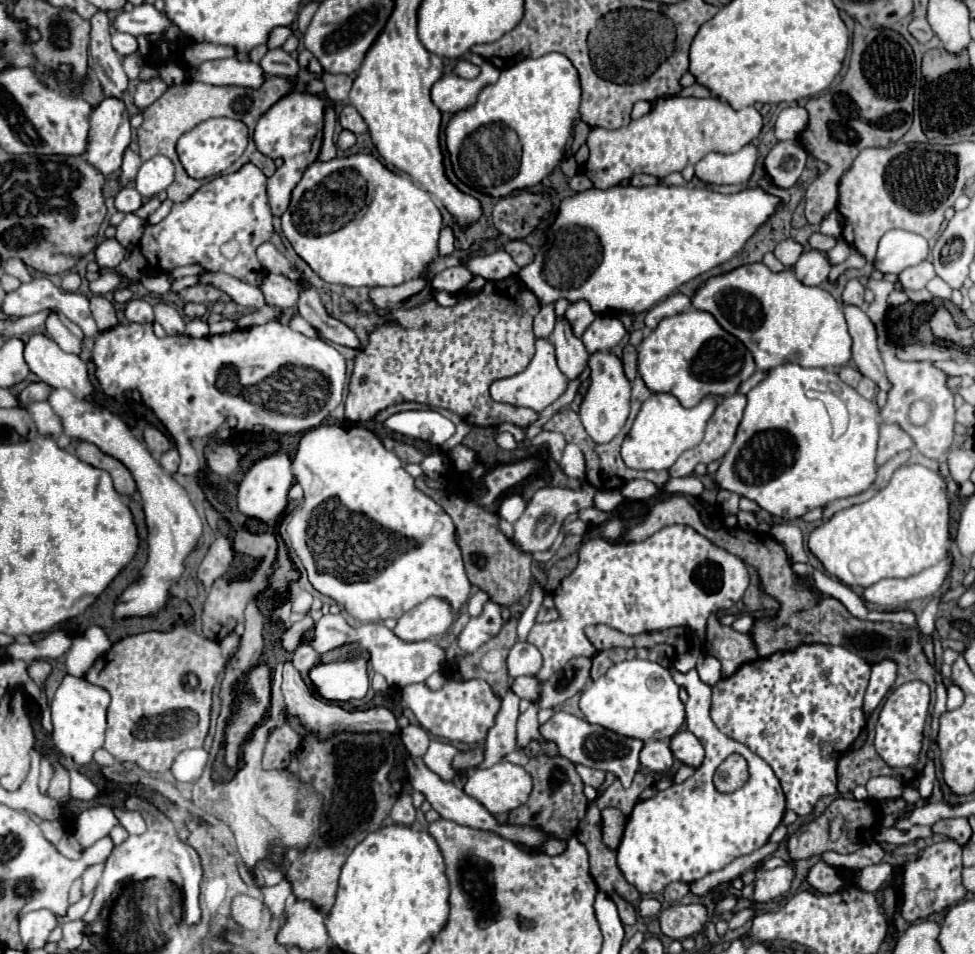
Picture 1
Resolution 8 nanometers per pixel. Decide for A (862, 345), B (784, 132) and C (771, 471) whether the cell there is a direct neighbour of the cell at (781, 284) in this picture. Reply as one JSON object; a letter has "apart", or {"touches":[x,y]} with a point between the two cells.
{"A":{"touches":[845,321]},"B":"apart","C":{"touches":[816,367]}}

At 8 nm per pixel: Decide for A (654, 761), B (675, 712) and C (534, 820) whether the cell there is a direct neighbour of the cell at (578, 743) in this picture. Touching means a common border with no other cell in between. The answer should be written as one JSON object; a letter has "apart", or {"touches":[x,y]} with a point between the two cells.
{"A":{"touches":[638,755]},"B":{"touches":[614,731]},"C":{"touches":[567,759]}}

